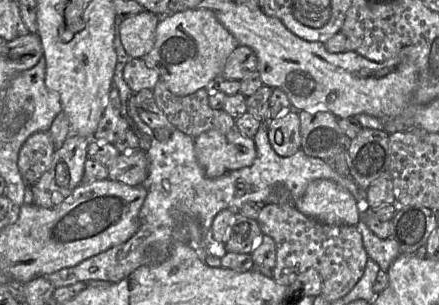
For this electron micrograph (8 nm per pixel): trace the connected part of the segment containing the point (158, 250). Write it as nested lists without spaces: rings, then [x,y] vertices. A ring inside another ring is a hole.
[[[118,16],[116,17],[115,20],[115,33],[114,33],[114,47],[115,47],[115,52],[116,52],[116,58],[117,58],[117,63],[115,66],[115,71],[114,71],[114,76],[113,76],[113,83],[114,85],[117,87],[118,91],[119,91],[119,96],[120,96],[120,100],[121,100],[121,108],[122,108],[122,115],[126,118],[126,120],[128,121],[131,129],[136,133],[136,135],[139,138],[139,143],[140,143],[140,150],[142,150],[143,152],[145,152],[147,159],[148,159],[148,176],[146,178],[146,180],[144,181],[144,183],[142,184],[142,186],[147,190],[147,196],[145,198],[145,201],[141,207],[140,213],[139,213],[139,228],[137,230],[137,232],[130,238],[128,239],[125,243],[114,246],[109,248],[108,250],[95,255],[89,259],[86,259],[84,261],[82,261],[81,263],[77,264],[76,266],[72,266],[72,267],[67,267],[67,268],[63,268],[61,270],[58,270],[56,272],[53,272],[51,274],[47,274],[47,275],[43,275],[45,276],[45,278],[47,278],[53,285],[55,288],[59,288],[59,287],[64,287],[64,286],[69,286],[69,285],[73,285],[77,282],[86,282],[86,281],[92,281],[92,280],[101,280],[101,281],[109,281],[109,282],[118,282],[120,280],[122,280],[125,277],[128,277],[129,275],[131,275],[133,272],[135,272],[138,268],[145,266],[145,265],[150,265],[150,264],[156,264],[156,263],[160,263],[163,260],[165,260],[169,253],[170,253],[170,246],[171,244],[175,241],[175,240],[179,240],[180,237],[185,237],[185,222],[188,219],[195,219],[198,223],[198,225],[200,226],[200,228],[203,230],[203,232],[205,233],[205,239],[206,242],[208,241],[208,237],[211,237],[211,226],[213,223],[213,220],[215,218],[215,216],[221,212],[222,210],[225,209],[231,209],[231,210],[240,210],[240,208],[242,207],[243,204],[245,204],[246,202],[249,201],[253,201],[256,203],[259,203],[260,205],[264,205],[266,203],[266,200],[269,196],[269,194],[271,193],[272,189],[276,186],[276,185],[285,185],[288,187],[288,189],[290,190],[291,194],[292,194],[292,199],[293,199],[293,206],[294,203],[303,196],[303,194],[305,193],[305,190],[307,188],[307,186],[314,180],[317,179],[327,179],[327,180],[331,180],[335,183],[337,183],[338,185],[340,185],[341,187],[345,188],[346,190],[348,190],[353,197],[355,198],[355,200],[358,203],[358,209],[359,209],[359,204],[365,204],[367,203],[368,205],[368,201],[366,199],[364,199],[364,193],[363,191],[361,191],[358,186],[356,185],[356,183],[352,180],[352,178],[350,176],[342,176],[340,174],[338,174],[335,170],[333,170],[331,168],[330,165],[327,164],[327,162],[324,159],[320,159],[320,158],[315,158],[312,156],[307,155],[306,153],[304,153],[304,151],[302,149],[298,150],[295,154],[289,156],[289,157],[282,157],[279,156],[273,149],[270,140],[269,140],[269,136],[268,136],[268,125],[270,122],[270,119],[266,120],[265,122],[262,122],[258,132],[256,133],[256,135],[254,136],[254,142],[256,145],[256,150],[257,150],[257,156],[253,162],[253,164],[249,167],[245,167],[245,168],[241,168],[241,169],[237,169],[237,170],[232,170],[229,171],[225,174],[223,174],[222,176],[218,177],[218,178],[209,178],[205,175],[205,172],[203,170],[203,168],[200,166],[197,157],[196,157],[196,153],[195,153],[195,147],[194,147],[194,138],[192,138],[191,136],[185,134],[184,132],[180,131],[179,129],[175,128],[172,132],[171,135],[169,137],[168,140],[165,141],[161,141],[159,139],[156,138],[154,131],[141,119],[141,117],[139,116],[137,109],[136,109],[136,93],[134,93],[129,86],[127,85],[127,83],[125,82],[124,79],[124,68],[126,66],[126,64],[128,63],[128,61],[132,58],[128,55],[128,53],[126,52],[122,41],[121,41],[121,37],[120,37],[120,27],[121,24],[123,23],[123,21],[125,20],[125,18],[123,16]]]

